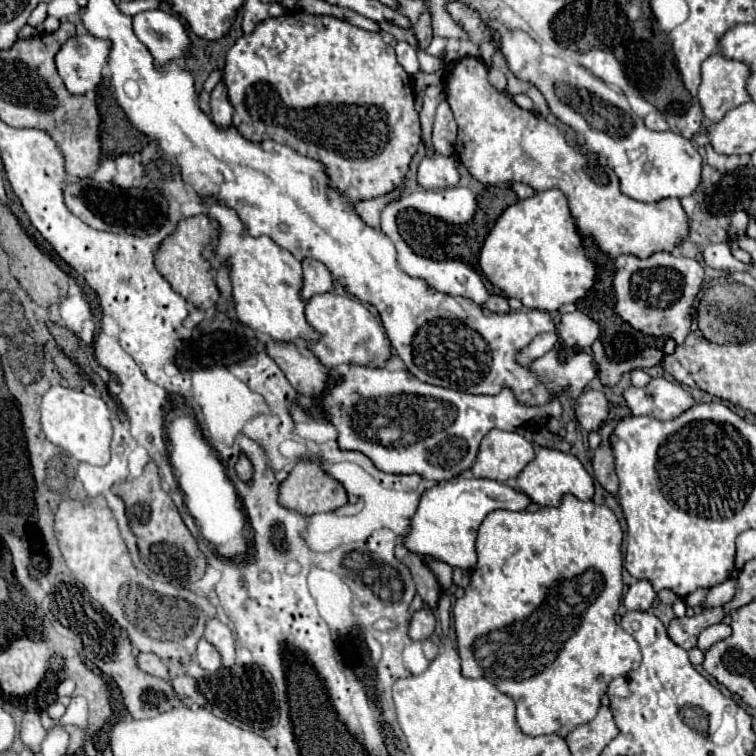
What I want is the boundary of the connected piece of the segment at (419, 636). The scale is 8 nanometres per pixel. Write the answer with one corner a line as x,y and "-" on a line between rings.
422,608
422,610
412,614
410,624
408,624
408,636
412,640
426,640
426,638
432,636
434,626
436,626
436,618
434,618
432,610
430,608

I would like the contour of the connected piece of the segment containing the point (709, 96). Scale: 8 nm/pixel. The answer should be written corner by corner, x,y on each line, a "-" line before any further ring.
722,54
706,58
698,88
698,102
704,118
710,122
720,122
728,110
750,102
746,92
748,76
750,68
738,60
726,60

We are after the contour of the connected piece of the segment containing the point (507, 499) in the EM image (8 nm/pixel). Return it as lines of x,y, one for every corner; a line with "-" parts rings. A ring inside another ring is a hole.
454,478
440,482
420,496
418,510
410,518
410,530
404,538
404,546
418,554
430,556
436,562
444,562
452,568
472,568
476,556
476,536
482,520
494,510
524,510
530,506
530,498
508,484
486,478

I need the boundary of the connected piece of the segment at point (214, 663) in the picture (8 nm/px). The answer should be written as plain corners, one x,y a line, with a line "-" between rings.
200,640
198,642
198,652
196,652
196,658
198,658
198,664
208,670
208,672
218,672
220,670
220,656
218,656
218,650
206,642
206,640

